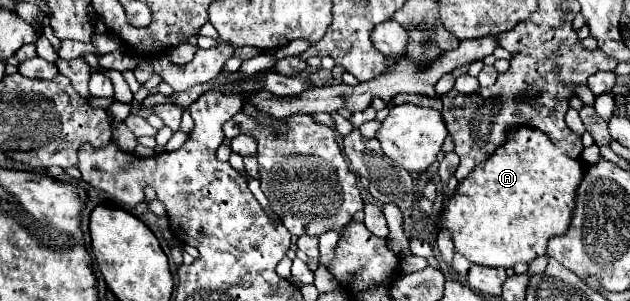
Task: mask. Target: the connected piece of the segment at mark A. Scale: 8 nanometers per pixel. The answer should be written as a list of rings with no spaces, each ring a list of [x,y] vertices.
[[[523,126],[519,130],[513,130],[513,136],[509,136],[509,140],[499,146],[495,154],[491,154],[483,164],[479,164],[473,174],[457,186],[449,204],[435,220],[435,224],[451,232],[455,250],[461,252],[473,264],[493,268],[511,268],[519,262],[529,264],[537,256],[545,254],[549,238],[565,234],[565,230],[569,230],[569,218],[573,218],[573,206],[577,202],[577,182],[581,182],[585,170],[587,166],[581,160],[569,158],[565,150],[549,142],[545,134]]]

